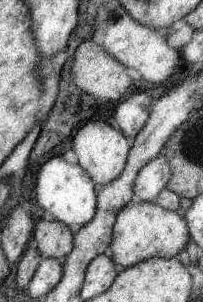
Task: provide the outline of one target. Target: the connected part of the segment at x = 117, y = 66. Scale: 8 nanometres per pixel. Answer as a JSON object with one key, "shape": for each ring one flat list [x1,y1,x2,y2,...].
{"shape":[[95,37,78,46,70,67,76,86,95,99,100,97,116,102,132,88,127,66,114,58]]}

